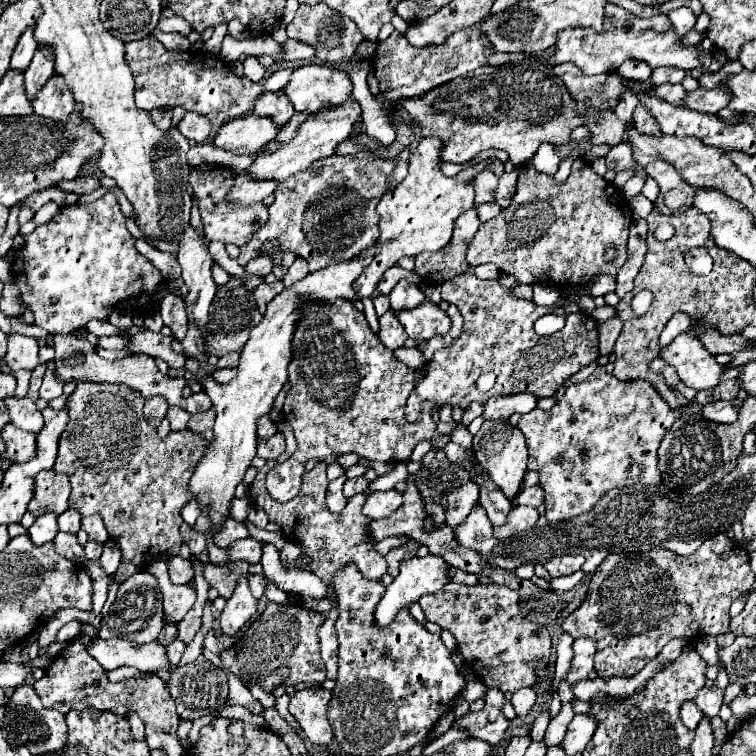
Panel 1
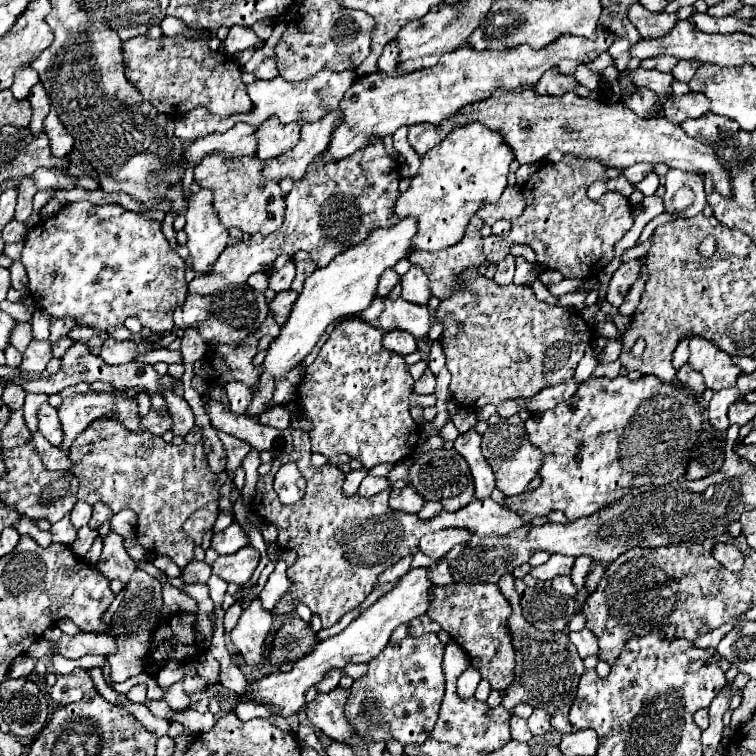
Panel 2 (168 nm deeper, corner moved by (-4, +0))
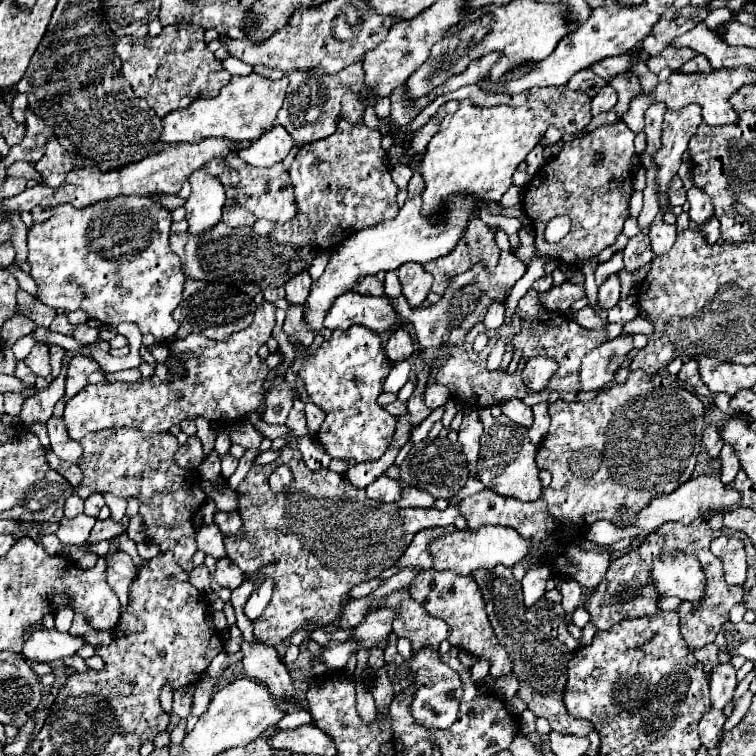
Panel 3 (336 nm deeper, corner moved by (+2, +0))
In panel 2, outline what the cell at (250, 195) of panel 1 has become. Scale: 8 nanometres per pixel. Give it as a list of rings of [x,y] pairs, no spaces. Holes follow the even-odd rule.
[[[338,110],[326,114],[320,122],[308,124],[298,120],[300,124],[300,140],[294,148],[284,152],[284,156],[276,156],[276,160],[264,160],[264,176],[272,176],[272,180],[282,182],[284,178],[300,180],[308,168],[308,164],[328,146],[332,130],[340,124]]]

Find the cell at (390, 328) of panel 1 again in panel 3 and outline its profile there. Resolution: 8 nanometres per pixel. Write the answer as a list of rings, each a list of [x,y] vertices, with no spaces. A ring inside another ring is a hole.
[[[398,328],[390,334],[388,338],[388,358],[394,362],[400,360],[408,360],[412,356],[412,336],[408,334],[408,330]]]

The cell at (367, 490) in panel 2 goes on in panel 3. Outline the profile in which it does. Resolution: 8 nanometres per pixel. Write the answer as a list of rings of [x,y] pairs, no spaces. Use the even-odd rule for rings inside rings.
[[[382,474],[376,482],[372,482],[370,486],[366,486],[366,494],[374,500],[384,500],[384,502],[396,502],[400,498],[400,484],[392,478],[388,478],[386,474]]]

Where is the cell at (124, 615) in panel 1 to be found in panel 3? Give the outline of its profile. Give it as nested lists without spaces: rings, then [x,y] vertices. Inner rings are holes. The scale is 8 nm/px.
[[[126,552],[110,554],[108,556],[108,568],[106,568],[106,582],[114,590],[114,594],[120,598],[122,608],[128,604],[128,588],[136,576],[136,566],[132,558]]]

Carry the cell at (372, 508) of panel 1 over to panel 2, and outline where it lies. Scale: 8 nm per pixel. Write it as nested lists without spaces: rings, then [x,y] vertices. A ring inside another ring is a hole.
[[[406,486],[402,490],[394,490],[394,494],[390,496],[390,508],[392,510],[402,510],[408,514],[416,514],[424,504],[424,498],[414,492],[412,486]]]

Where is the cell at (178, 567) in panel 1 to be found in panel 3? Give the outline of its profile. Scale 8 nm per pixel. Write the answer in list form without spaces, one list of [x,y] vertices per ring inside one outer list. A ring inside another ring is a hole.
[[[204,564],[202,566],[196,566],[190,572],[190,584],[194,584],[202,592],[208,592],[210,590],[210,572],[208,572],[208,568]]]

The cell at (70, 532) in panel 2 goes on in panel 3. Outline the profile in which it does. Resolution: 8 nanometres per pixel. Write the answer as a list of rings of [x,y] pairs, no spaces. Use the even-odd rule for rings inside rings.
[[[86,514],[76,516],[72,520],[62,518],[60,520],[60,530],[56,532],[56,536],[60,538],[62,544],[84,544],[88,540],[94,524],[96,524],[96,518],[86,516]]]

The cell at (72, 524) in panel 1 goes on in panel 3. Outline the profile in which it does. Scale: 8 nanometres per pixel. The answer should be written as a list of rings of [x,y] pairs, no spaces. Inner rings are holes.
[[[72,494],[72,496],[66,500],[64,516],[66,516],[66,518],[76,518],[78,514],[82,514],[82,510],[84,510],[84,500],[82,500],[78,494]]]

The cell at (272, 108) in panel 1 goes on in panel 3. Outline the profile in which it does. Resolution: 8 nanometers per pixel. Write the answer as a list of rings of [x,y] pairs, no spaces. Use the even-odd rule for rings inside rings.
[[[274,126],[264,136],[254,140],[254,144],[250,148],[240,150],[238,156],[244,162],[248,162],[250,166],[270,168],[270,166],[282,162],[288,156],[288,152],[292,150],[292,146],[294,146],[292,136],[282,126]]]

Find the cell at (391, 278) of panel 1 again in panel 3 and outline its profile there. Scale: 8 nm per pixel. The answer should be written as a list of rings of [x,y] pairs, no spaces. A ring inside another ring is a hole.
[[[366,276],[358,282],[358,288],[354,288],[354,292],[364,294],[364,296],[382,296],[384,286],[382,286],[382,282],[378,282],[376,276]]]

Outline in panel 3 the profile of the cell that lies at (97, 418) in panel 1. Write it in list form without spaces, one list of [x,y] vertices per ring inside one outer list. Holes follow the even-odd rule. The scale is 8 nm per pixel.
[[[134,428],[124,430],[100,430],[90,432],[80,440],[84,456],[78,466],[84,472],[82,484],[76,488],[80,498],[88,498],[92,492],[114,494],[118,498],[136,496],[140,500],[140,514],[146,522],[146,536],[160,546],[162,552],[172,550],[176,562],[184,570],[192,570],[192,556],[198,550],[194,540],[194,514],[204,504],[206,494],[200,486],[196,472],[180,468],[174,462],[178,440],[170,432],[142,434]]]

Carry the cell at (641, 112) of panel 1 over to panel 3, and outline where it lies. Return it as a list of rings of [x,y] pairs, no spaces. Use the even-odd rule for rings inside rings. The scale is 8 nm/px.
[[[622,72],[622,74],[618,74],[618,76],[610,78],[608,84],[618,92],[618,104],[612,108],[612,112],[594,116],[592,122],[590,122],[592,128],[596,128],[596,126],[604,126],[604,124],[610,124],[610,122],[620,120],[620,116],[628,110],[630,100],[642,92],[640,82],[638,82],[638,78],[636,78],[634,72]]]

